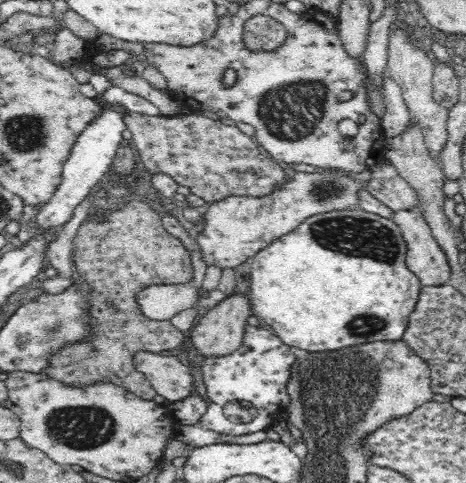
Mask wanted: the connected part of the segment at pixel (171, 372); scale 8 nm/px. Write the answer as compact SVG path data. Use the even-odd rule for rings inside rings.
M140 354L136 358L136 366L144 372L156 394L166 400L166 406L184 402L196 394L194 368L188 368L176 356Z

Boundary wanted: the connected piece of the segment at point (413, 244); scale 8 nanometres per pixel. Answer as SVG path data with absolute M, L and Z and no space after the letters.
M392 212L392 220L400 228L406 242L406 266L420 280L422 288L446 286L450 266L440 252L422 212Z

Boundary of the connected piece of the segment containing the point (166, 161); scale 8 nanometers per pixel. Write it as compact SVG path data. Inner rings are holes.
M200 112L178 114L176 118L130 114L126 126L138 150L138 158L146 176L172 178L180 188L188 188L208 206L226 202L228 198L268 198L288 186L292 172L286 164L264 156L258 142L236 126L214 122Z

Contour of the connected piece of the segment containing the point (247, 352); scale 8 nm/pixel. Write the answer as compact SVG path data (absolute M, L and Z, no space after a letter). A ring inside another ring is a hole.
M244 326L244 342L242 346L230 354L228 358L216 358L216 360L204 360L202 366L202 382L208 394L206 402L206 414L202 416L202 422L198 424L204 430L214 430L218 434L254 434L254 432L268 432L268 426L274 418L278 418L278 412L286 408L288 394L286 384L290 378L288 366L292 364L294 354L292 348L286 346L276 338L276 334L262 326ZM232 400L246 400L256 410L258 416L254 418L254 424L232 424L226 414L224 406Z

